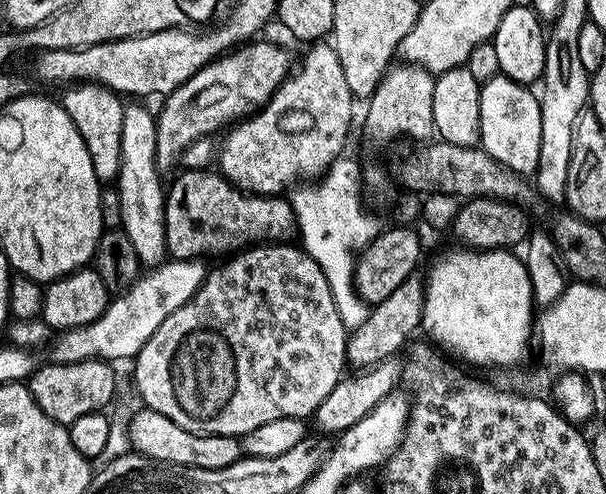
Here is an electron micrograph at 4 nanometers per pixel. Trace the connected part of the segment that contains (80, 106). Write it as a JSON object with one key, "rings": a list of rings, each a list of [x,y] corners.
{"rings":[[[75,83],[64,88],[63,91],[63,97],[61,96],[63,110],[67,112],[69,119],[73,119],[73,127],[77,127],[77,131],[85,143],[85,151],[89,151],[89,159],[93,159],[93,171],[97,175],[97,179],[101,183],[114,182],[118,178],[121,167],[121,123],[125,123],[124,98],[107,88],[106,85],[98,83]]]}

